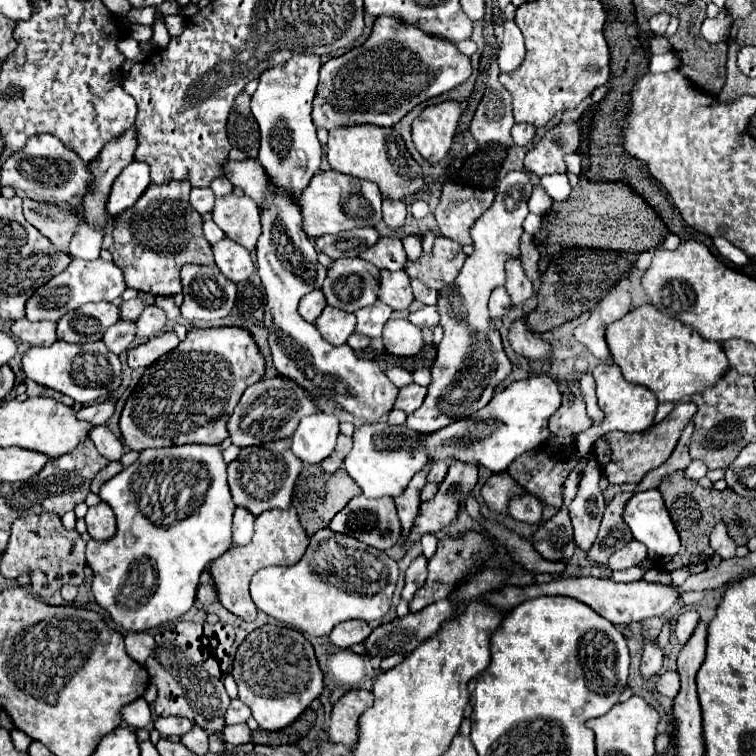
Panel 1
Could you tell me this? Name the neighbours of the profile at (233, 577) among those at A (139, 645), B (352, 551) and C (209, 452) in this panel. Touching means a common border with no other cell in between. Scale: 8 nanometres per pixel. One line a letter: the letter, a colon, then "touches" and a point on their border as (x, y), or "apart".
A: apart
B: touches (273, 565)
C: touches (220, 556)

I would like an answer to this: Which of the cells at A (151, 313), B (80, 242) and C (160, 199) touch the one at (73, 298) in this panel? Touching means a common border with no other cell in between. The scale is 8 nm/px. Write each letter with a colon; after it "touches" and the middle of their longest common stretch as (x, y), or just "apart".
A: apart
B: touches (85, 259)
C: touches (120, 271)

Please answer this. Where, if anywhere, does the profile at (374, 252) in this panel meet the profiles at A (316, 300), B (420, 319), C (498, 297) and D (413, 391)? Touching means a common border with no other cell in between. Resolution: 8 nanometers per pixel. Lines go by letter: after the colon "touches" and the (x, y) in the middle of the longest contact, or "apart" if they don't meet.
A: apart
B: apart
C: apart
D: apart

